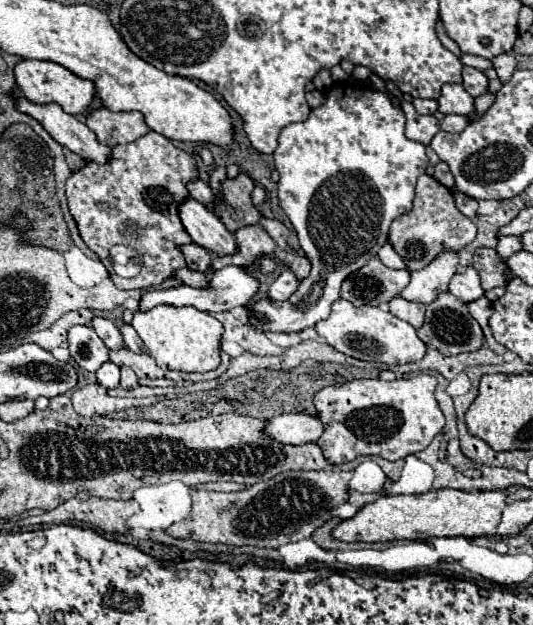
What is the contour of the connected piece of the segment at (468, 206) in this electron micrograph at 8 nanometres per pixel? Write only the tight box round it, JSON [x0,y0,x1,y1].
[454,195,478,219]

